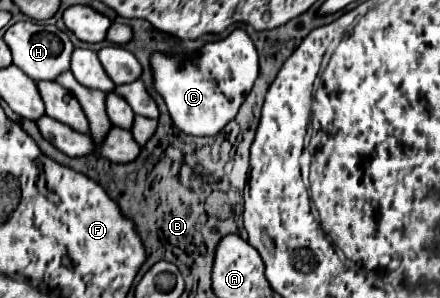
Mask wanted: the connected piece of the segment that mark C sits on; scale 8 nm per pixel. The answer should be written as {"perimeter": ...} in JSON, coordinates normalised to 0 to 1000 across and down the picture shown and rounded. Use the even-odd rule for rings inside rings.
{"perimeter":[[[534,94],[507,134],[466,141],[461,161],[448,168],[448,188],[434,188],[434,195],[425,195],[416,181],[348,174],[339,188],[339,215],[343,215],[348,289],[366,315],[366,329],[375,336],[389,403],[402,416],[398,430],[407,430],[434,456],[489,456],[498,436],[507,436],[511,416],[539,389],[543,356],[552,349],[557,322],[566,315],[566,302],[570,302],[570,289],[589,248],[584,161],[552,94]]]}

